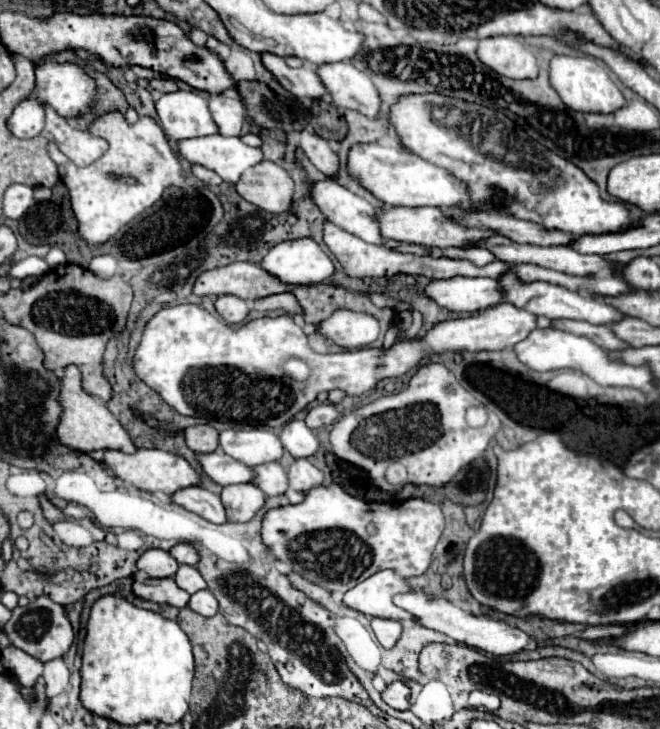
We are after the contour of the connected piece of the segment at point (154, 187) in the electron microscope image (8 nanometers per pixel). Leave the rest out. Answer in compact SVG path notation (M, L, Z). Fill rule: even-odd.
M110 110L98 118L94 118L90 122L90 132L94 136L102 136L104 140L108 140L110 148L108 152L98 158L96 162L92 162L92 166L86 166L86 168L78 168L74 166L60 150L54 142L48 142L48 154L50 158L56 162L58 166L58 174L60 174L60 180L66 184L68 192L70 192L70 200L72 200L72 210L76 214L76 220L78 220L78 232L80 236L90 242L90 244L102 244L106 240L110 240L122 226L126 226L130 220L134 220L138 214L142 214L146 208L150 208L154 202L158 202L164 194L164 190L168 186L182 186L186 182L186 176L182 174L182 166L180 166L180 160L178 156L172 152L162 128L158 126L158 122L150 116L140 116L134 124L126 122L124 114L120 110ZM124 178L132 178L130 184L124 182Z

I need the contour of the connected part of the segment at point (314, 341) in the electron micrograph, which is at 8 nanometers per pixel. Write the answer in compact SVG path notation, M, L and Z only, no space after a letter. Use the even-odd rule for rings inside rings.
M314 332L314 334L310 336L310 348L312 348L314 352L320 352L320 354L328 354L328 352L340 352L338 344L330 342L328 338L322 338L322 334L318 334L318 332Z

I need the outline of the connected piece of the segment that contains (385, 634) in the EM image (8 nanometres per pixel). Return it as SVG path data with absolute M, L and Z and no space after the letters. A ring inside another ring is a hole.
M372 618L372 630L376 632L376 636L384 648L394 648L402 634L402 624L396 620Z

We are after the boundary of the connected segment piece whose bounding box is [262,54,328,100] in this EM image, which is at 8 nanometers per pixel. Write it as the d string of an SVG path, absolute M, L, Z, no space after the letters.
M262 54L262 62L274 74L274 78L296 98L322 100L328 94L326 86L322 86L322 80L310 64L304 64L300 68L288 68L284 58L274 54Z

